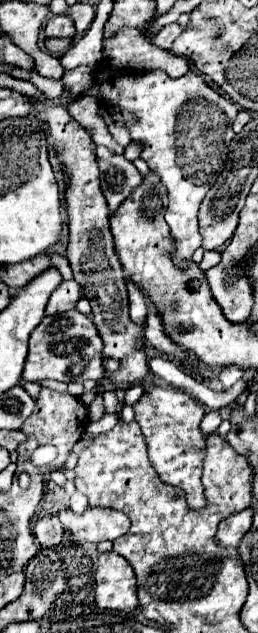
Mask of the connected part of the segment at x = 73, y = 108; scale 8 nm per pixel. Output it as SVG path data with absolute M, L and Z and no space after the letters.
M85 96L77 102L71 102L69 106L69 114L87 130L91 130L93 134L93 142L97 146L107 146L111 152L115 154L121 154L123 148L113 140L113 136L109 134L109 128L103 120L103 116L99 114L99 104L97 104L97 98L93 96Z

